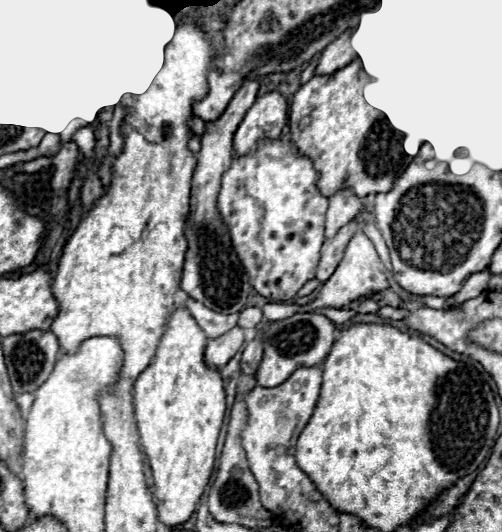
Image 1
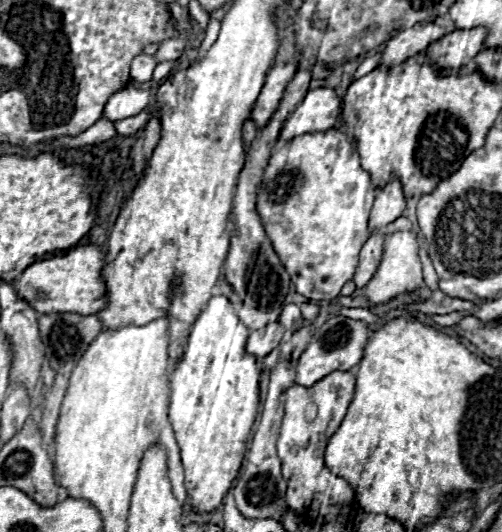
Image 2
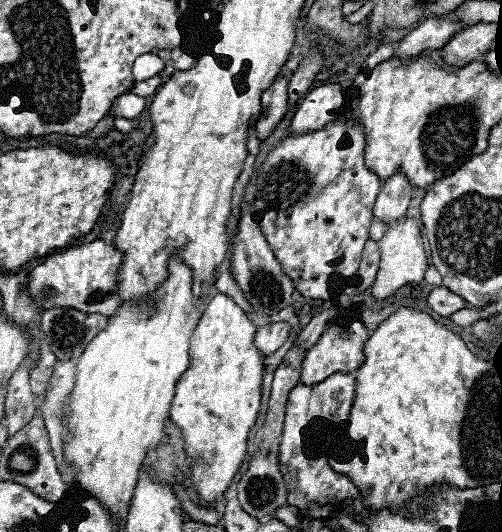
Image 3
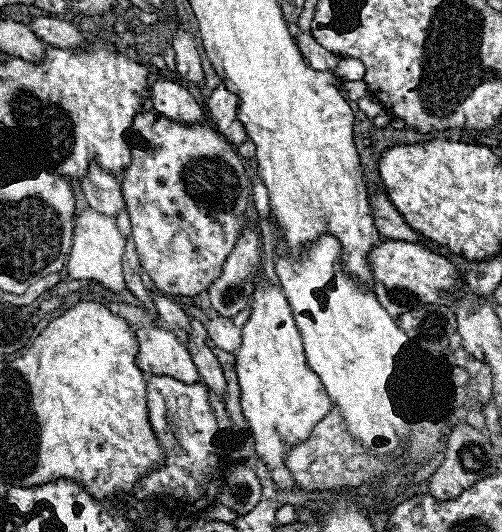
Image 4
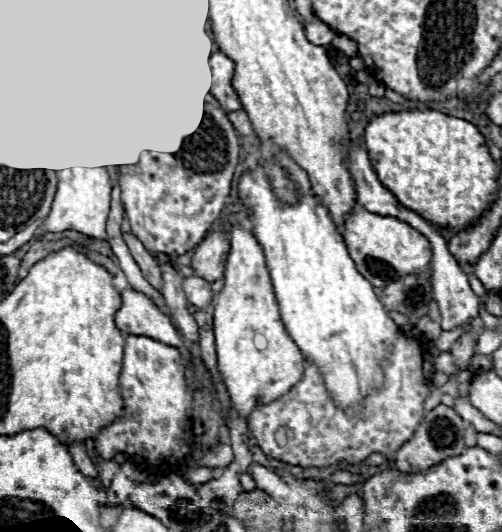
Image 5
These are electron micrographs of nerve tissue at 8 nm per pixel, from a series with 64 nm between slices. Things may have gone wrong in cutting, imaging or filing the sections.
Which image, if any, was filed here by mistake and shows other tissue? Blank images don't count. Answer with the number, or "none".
none

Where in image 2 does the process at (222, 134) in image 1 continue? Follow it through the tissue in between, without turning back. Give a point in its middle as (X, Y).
(254, 270)

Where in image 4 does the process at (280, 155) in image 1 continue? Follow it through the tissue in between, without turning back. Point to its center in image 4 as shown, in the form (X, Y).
(186, 195)

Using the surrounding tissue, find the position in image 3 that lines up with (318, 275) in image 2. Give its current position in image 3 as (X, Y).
(318, 275)

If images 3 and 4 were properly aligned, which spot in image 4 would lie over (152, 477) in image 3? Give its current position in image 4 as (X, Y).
(349, 477)

